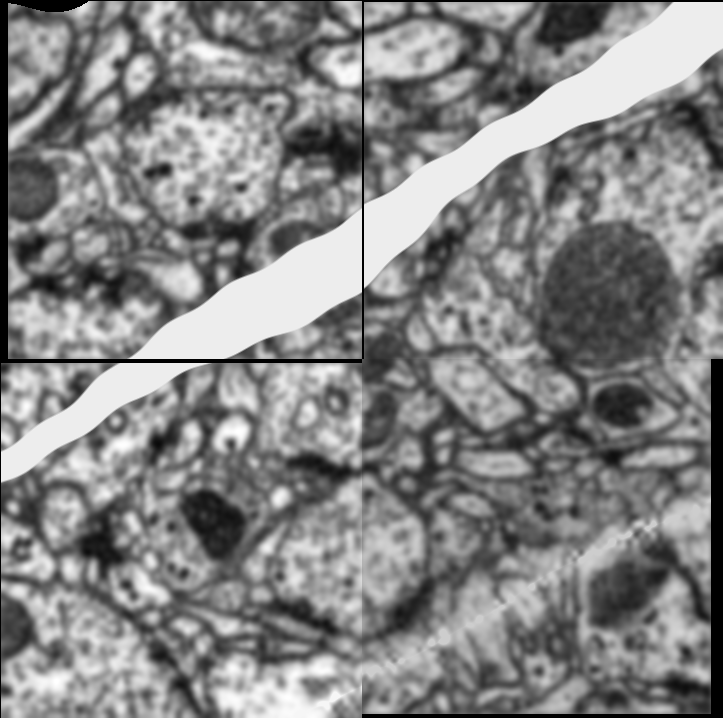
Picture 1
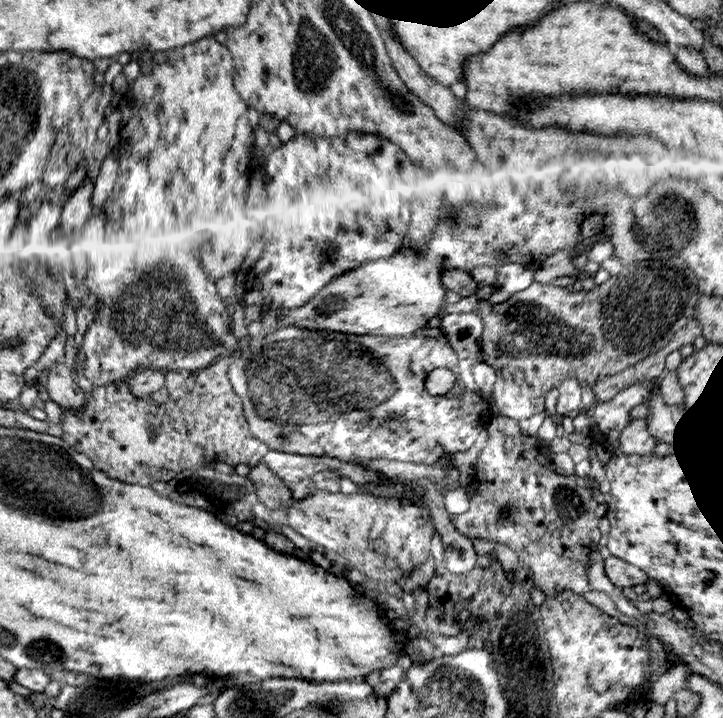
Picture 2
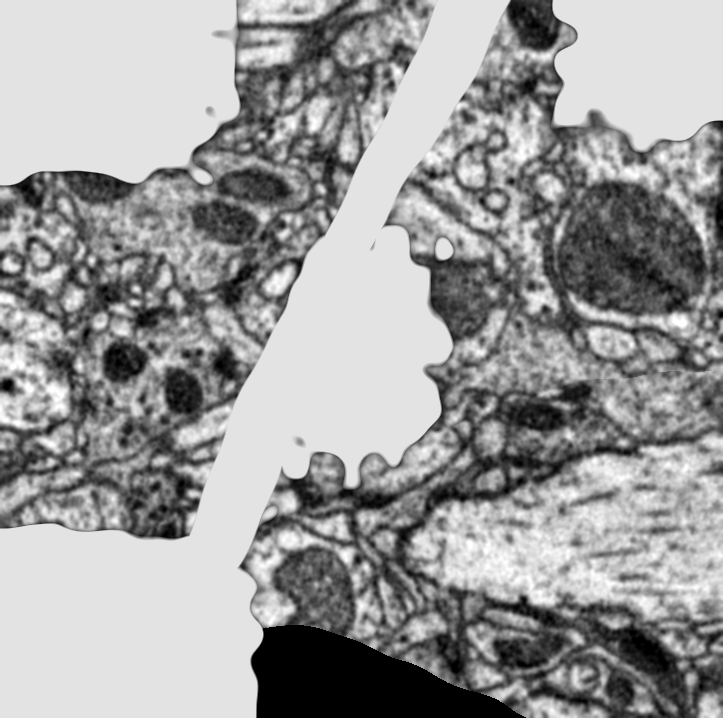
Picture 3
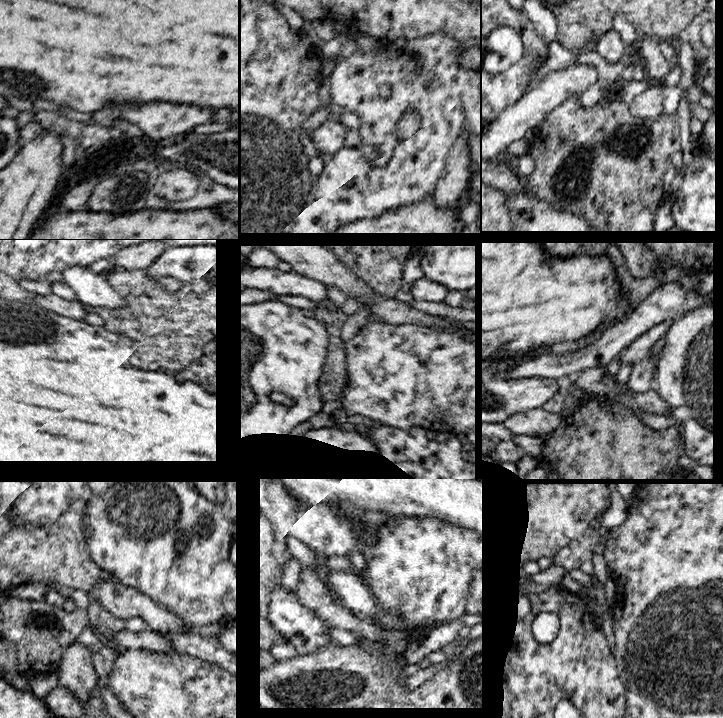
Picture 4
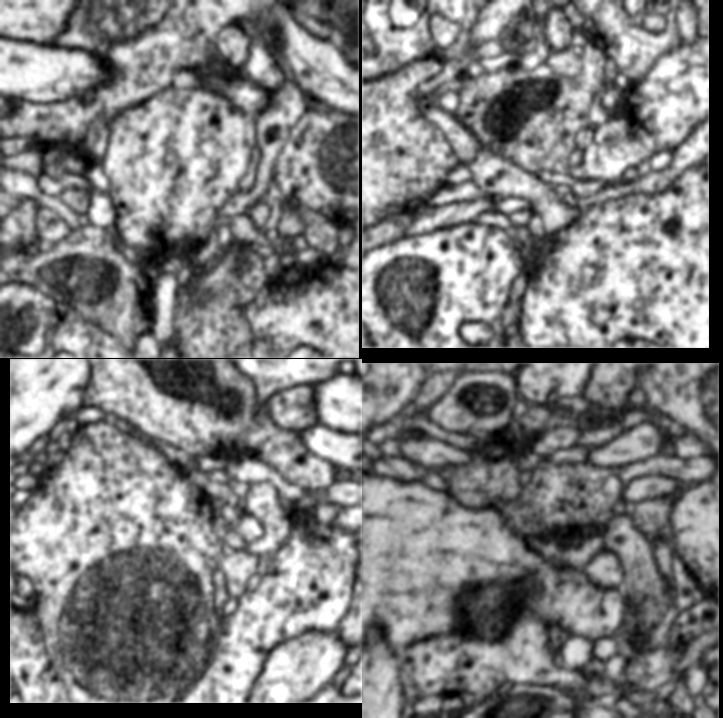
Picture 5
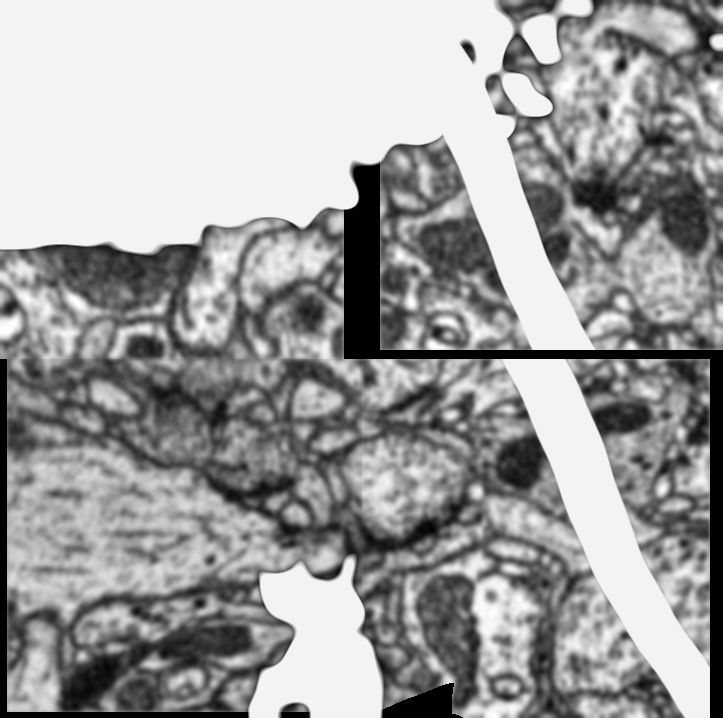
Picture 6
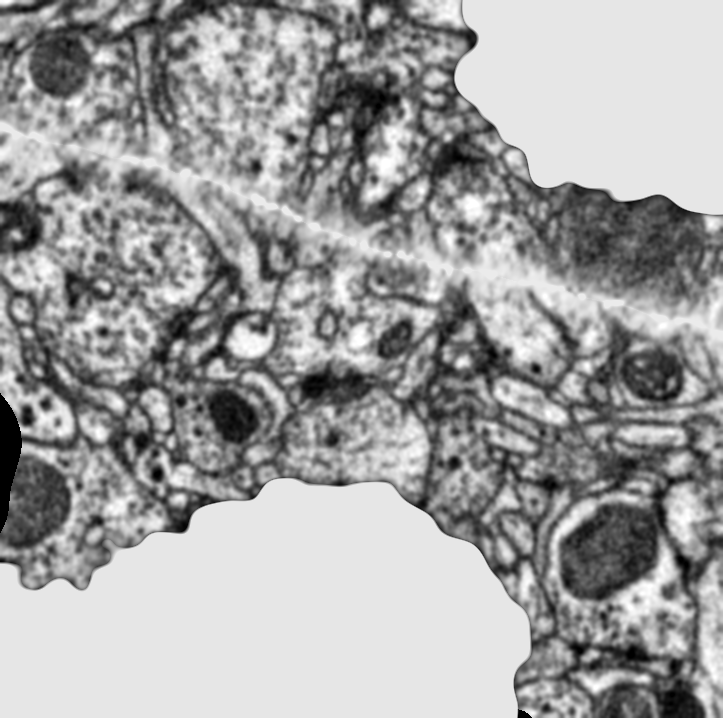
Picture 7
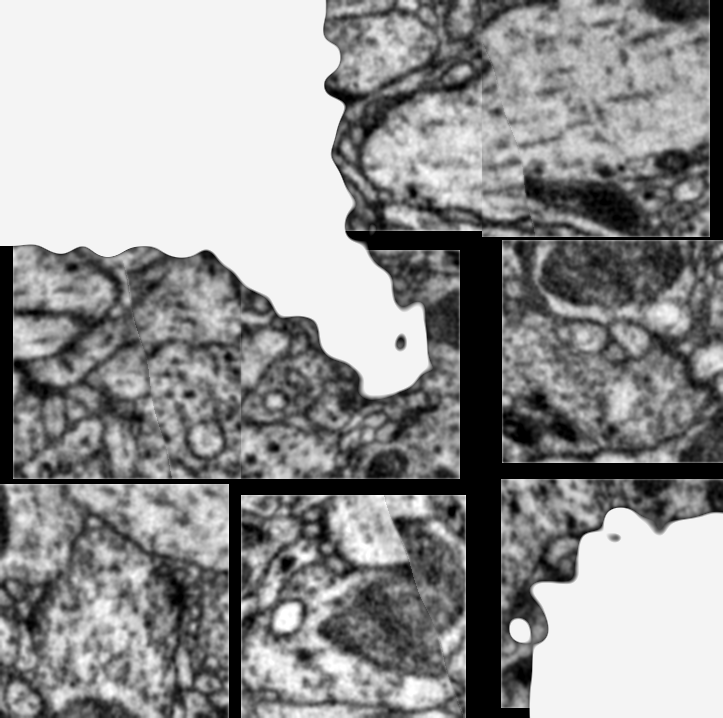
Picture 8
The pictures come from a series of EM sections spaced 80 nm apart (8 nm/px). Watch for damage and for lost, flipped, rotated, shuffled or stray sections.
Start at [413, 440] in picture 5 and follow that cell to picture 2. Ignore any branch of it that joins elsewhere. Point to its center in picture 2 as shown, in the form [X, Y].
[62, 390]

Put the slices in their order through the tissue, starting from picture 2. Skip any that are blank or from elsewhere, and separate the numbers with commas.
2, 8, 3, 4, 6, 5, 1, 7

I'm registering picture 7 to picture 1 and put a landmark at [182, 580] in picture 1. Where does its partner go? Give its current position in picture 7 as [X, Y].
[202, 459]

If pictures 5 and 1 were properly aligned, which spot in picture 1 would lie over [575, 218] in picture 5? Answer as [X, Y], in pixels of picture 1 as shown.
[149, 640]

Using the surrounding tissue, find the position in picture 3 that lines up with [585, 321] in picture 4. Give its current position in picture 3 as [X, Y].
[459, 564]

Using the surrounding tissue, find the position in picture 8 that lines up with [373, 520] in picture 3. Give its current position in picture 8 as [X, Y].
[348, 126]

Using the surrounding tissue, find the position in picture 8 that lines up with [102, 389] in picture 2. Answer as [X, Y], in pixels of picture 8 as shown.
[674, 342]

